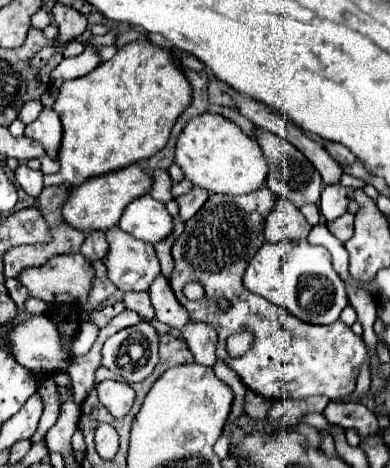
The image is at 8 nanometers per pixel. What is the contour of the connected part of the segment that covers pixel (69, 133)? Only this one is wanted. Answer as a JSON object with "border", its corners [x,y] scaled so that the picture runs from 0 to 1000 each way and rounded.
{"border":[[[349,88],[323,100],[308,100],[303,113],[282,130],[256,135],[246,152],[200,169],[164,173],[144,220],[133,224],[133,233],[149,241],[159,259],[164,280],[149,323],[154,365],[144,374],[115,374],[113,397],[167,393],[200,400],[231,378],[272,374],[390,335],[395,327],[421,318],[451,254],[492,216],[487,199],[487,177],[472,165],[472,156],[451,143],[441,113],[431,105],[390,96],[385,88]]]}

